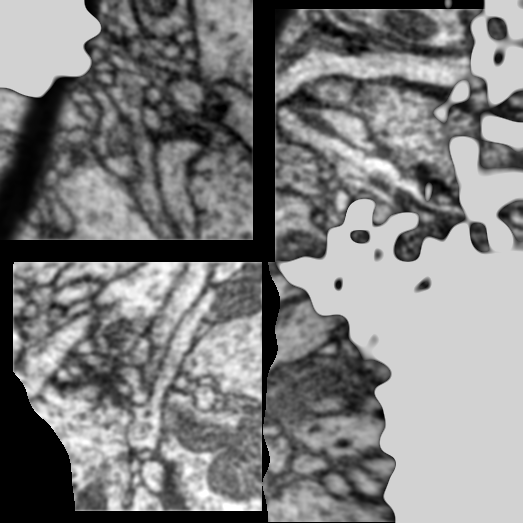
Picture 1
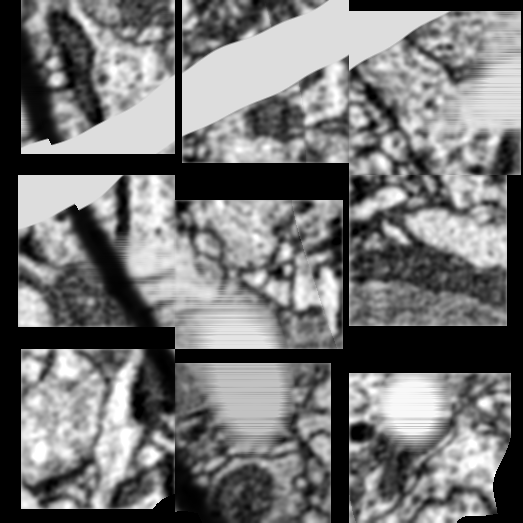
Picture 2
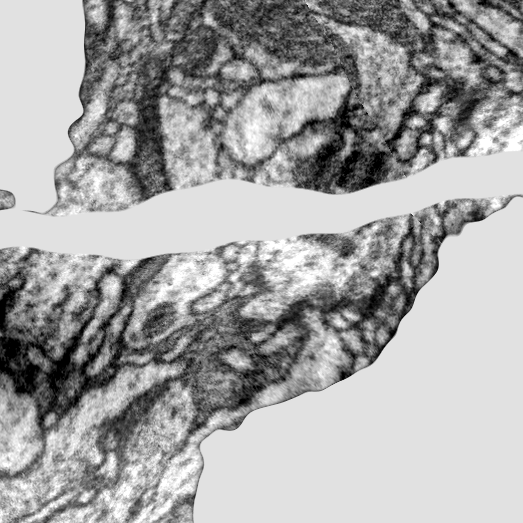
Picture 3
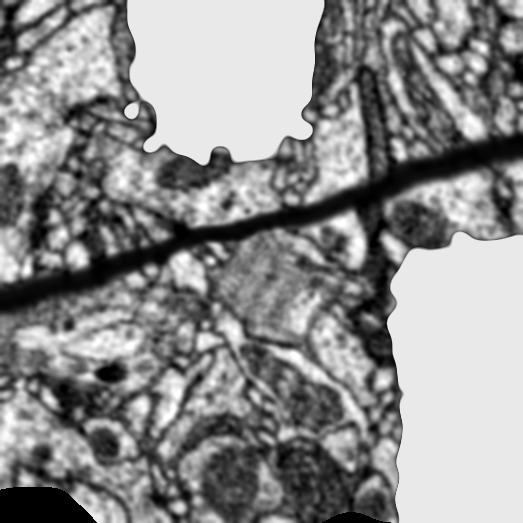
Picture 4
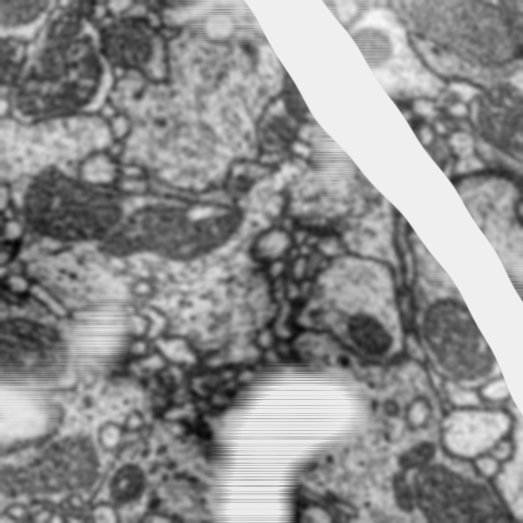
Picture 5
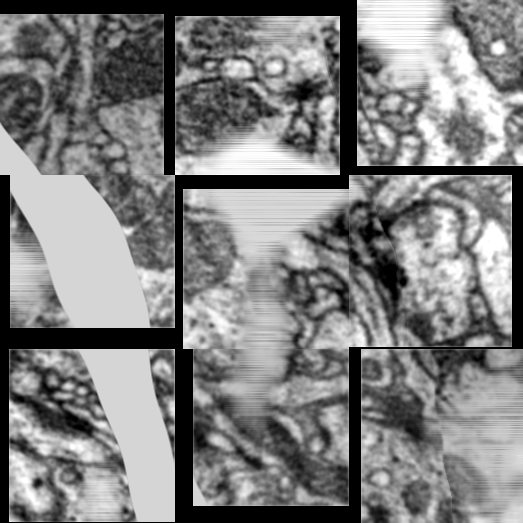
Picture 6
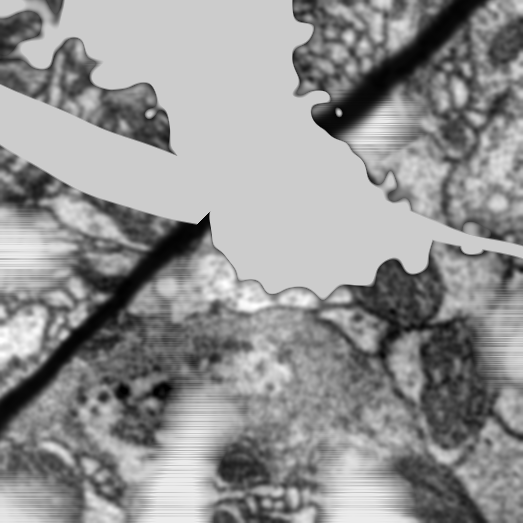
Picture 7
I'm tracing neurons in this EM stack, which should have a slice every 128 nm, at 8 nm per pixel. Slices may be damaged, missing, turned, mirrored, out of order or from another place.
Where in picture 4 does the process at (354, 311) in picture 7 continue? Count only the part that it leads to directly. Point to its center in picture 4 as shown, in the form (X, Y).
(294, 242)

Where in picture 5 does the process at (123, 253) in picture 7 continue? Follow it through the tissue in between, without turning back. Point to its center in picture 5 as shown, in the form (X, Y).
(192, 235)

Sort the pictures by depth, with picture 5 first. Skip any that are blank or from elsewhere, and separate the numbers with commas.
5, 6, 1, 3, 4, 2, 7

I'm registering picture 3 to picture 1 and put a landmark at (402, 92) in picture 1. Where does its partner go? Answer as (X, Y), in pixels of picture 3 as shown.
(166, 401)

